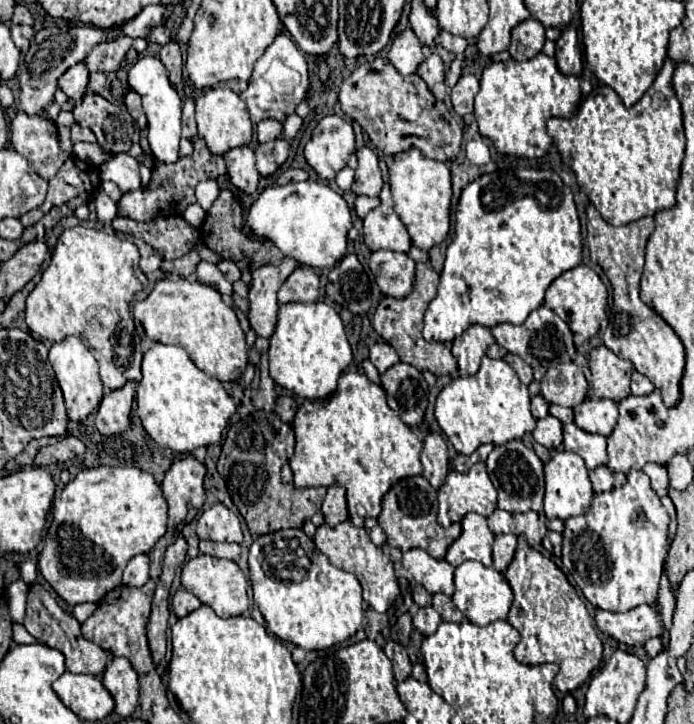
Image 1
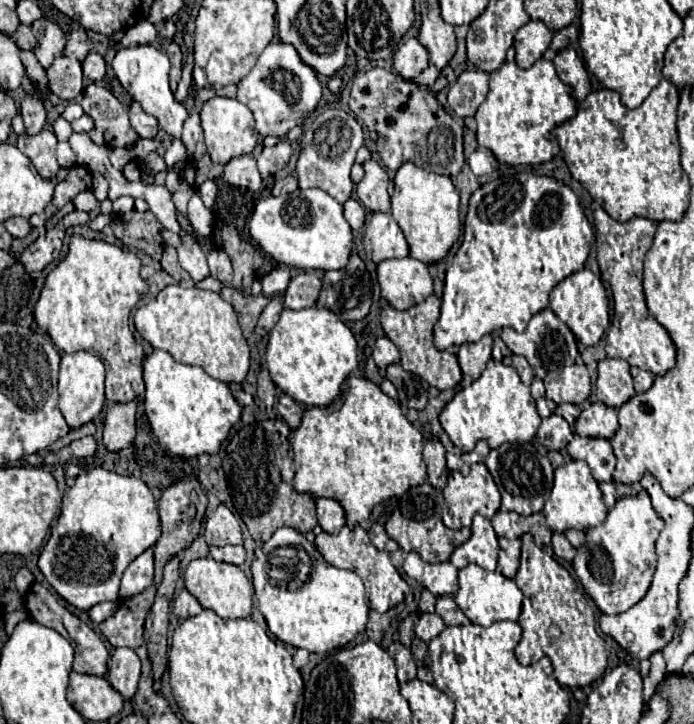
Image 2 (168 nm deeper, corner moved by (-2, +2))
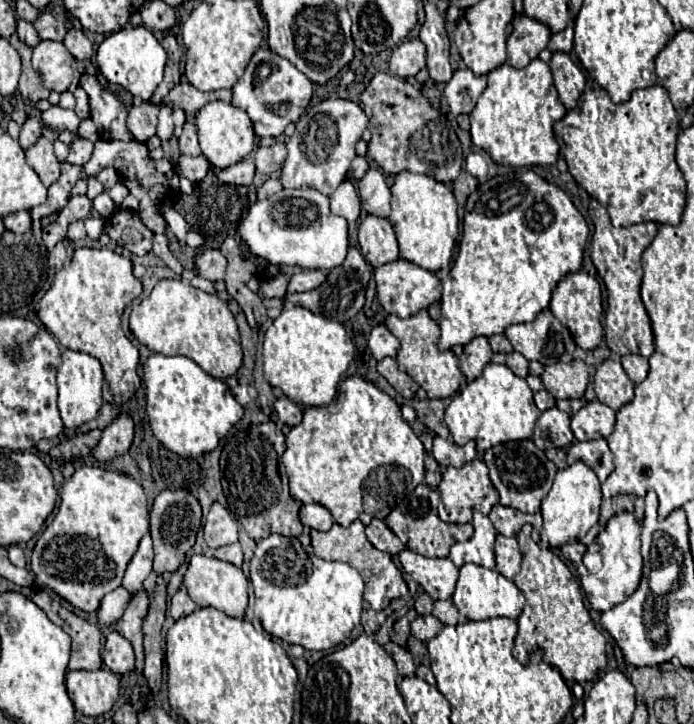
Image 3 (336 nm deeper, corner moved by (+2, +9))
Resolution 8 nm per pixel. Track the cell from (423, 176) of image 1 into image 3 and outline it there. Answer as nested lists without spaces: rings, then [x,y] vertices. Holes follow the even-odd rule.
[[[400,172],[394,178],[392,214],[388,220],[394,226],[402,260],[430,272],[438,272],[450,264],[458,236],[458,214],[454,194],[446,184],[440,184],[424,174]]]

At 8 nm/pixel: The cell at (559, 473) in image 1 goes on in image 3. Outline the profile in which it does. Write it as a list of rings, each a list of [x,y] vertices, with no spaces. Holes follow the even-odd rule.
[[[576,462],[568,468],[560,470],[554,478],[552,490],[542,500],[541,545],[543,547],[560,548],[562,544],[578,542],[592,526],[598,524],[600,500],[602,500],[600,480],[584,462]]]

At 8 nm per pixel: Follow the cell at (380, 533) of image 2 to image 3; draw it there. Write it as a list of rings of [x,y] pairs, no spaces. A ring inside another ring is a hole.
[[[372,518],[372,522],[366,526],[366,536],[372,542],[372,546],[376,546],[382,552],[398,554],[400,550],[404,550],[404,544],[398,540],[398,536],[382,520]]]

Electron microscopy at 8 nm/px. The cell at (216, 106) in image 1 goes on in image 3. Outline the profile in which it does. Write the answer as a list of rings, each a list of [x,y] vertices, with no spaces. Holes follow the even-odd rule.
[[[220,100],[206,104],[196,116],[196,128],[198,128],[198,138],[200,138],[200,150],[216,170],[222,170],[240,162],[254,148],[252,122],[244,110],[232,108],[232,104],[226,104]]]

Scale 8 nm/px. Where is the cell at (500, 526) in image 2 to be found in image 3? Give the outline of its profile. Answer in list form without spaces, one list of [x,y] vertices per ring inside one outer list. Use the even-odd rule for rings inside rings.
[[[496,504],[490,512],[490,522],[502,536],[516,536],[524,526],[524,514],[514,508],[506,508]]]

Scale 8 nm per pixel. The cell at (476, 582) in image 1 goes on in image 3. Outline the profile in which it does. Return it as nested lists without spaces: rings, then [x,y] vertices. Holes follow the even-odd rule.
[[[464,564],[460,568],[460,578],[458,578],[452,600],[458,608],[458,612],[462,616],[466,616],[468,620],[488,620],[488,618],[498,618],[498,616],[518,618],[524,608],[524,596],[512,580],[504,578],[496,570],[480,568],[478,564]]]

